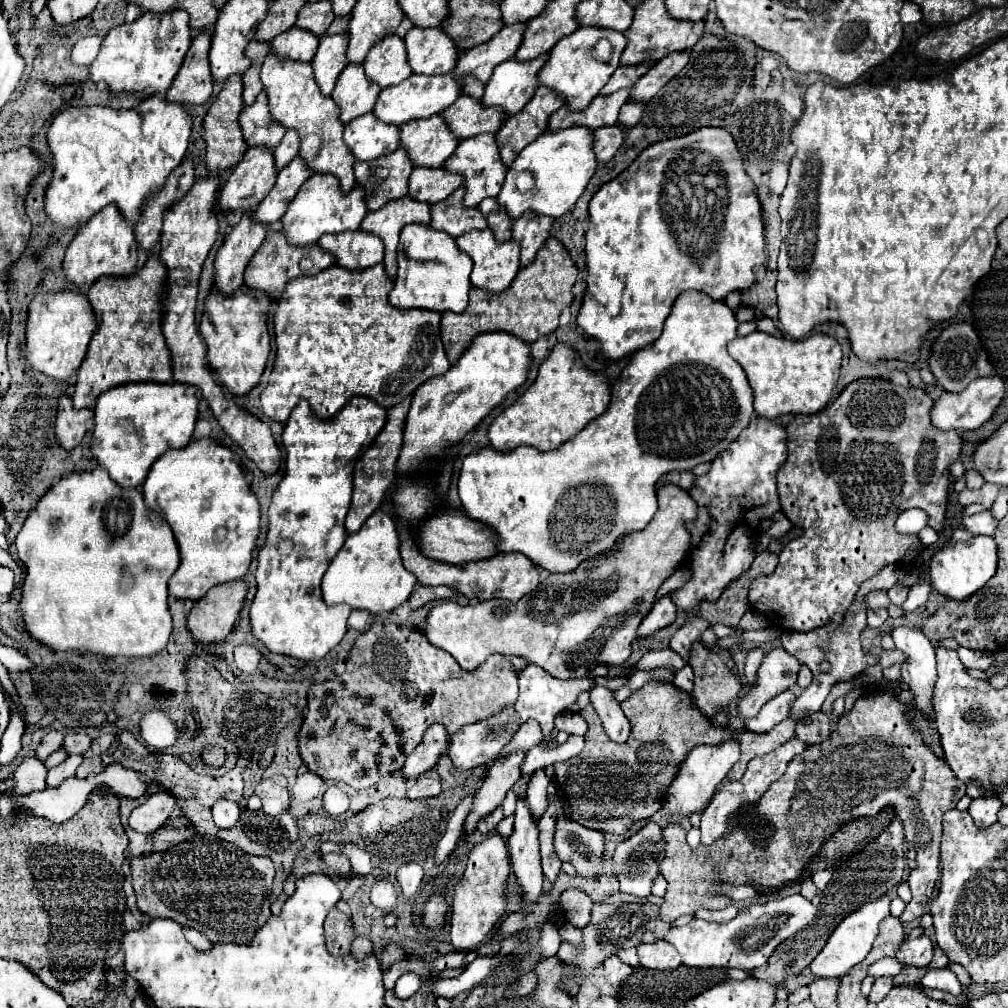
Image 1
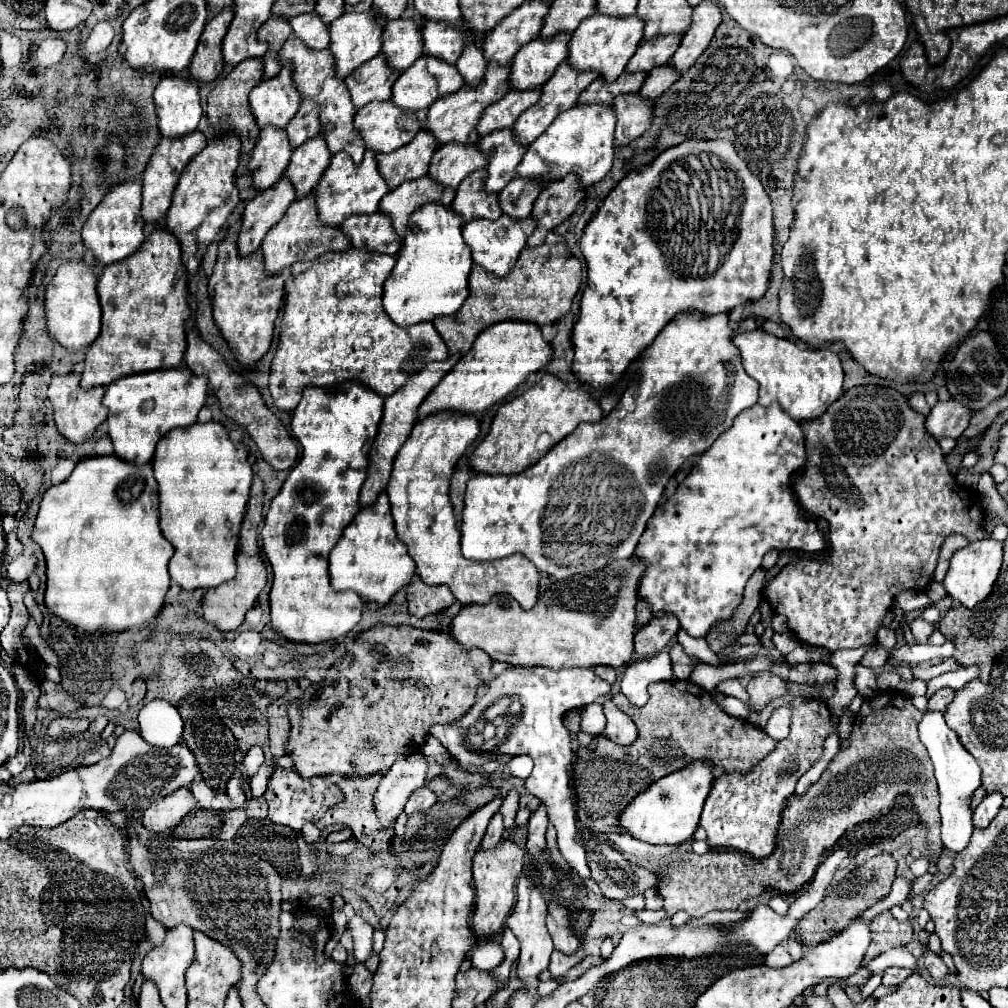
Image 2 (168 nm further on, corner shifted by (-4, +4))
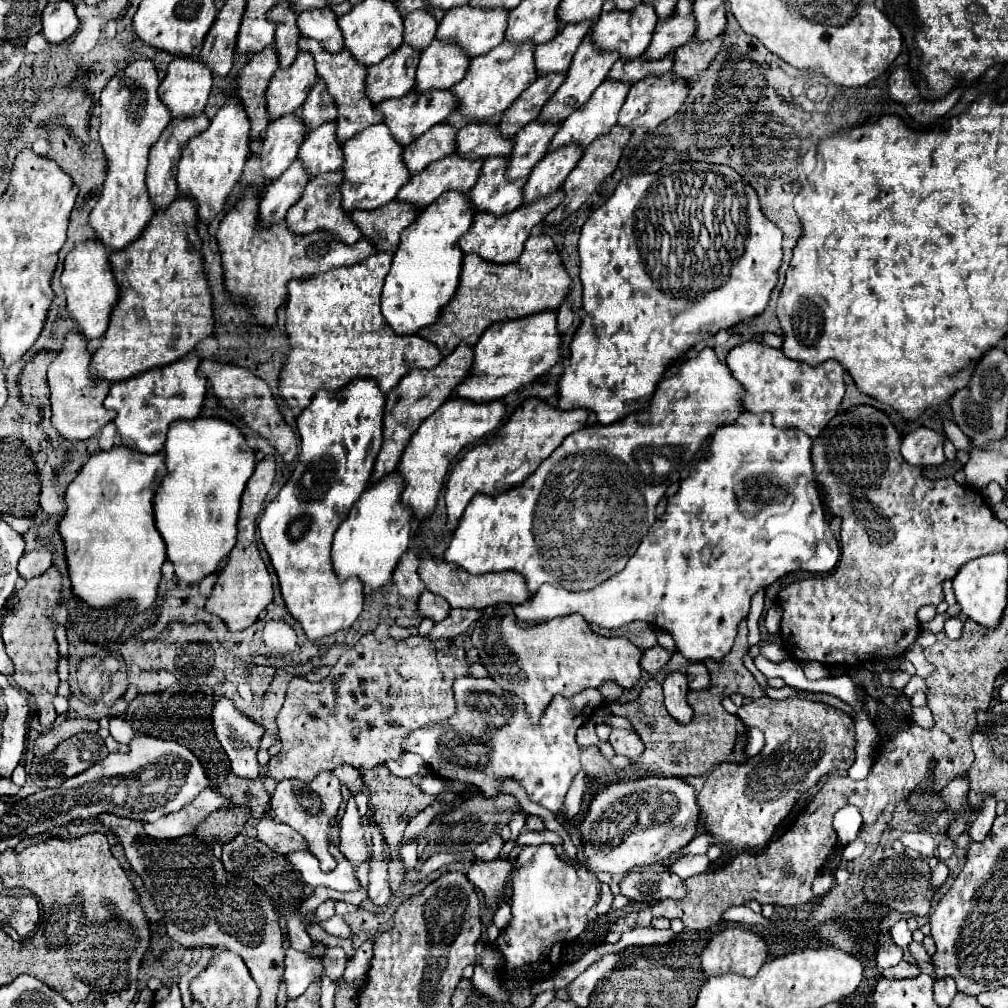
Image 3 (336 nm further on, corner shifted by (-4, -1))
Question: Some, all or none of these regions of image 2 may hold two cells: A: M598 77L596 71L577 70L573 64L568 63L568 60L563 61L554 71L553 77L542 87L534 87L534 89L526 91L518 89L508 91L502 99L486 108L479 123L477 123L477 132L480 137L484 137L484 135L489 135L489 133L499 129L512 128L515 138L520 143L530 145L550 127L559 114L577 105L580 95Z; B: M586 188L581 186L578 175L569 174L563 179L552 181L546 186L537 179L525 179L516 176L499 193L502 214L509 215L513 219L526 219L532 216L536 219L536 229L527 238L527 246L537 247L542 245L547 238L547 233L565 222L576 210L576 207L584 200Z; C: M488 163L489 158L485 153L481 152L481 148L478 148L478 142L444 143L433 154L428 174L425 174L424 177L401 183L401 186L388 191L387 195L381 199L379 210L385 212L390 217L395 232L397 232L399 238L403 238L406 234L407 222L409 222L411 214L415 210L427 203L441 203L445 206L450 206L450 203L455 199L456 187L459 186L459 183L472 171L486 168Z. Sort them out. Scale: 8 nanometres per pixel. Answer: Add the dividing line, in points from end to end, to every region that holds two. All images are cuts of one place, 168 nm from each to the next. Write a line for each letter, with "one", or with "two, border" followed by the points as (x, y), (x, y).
A: two, border (542, 87), (539, 98), (516, 119), (512, 127)
B: two, border (543, 187), (534, 200), (530, 212), (531, 215)
C: two, border (427, 174), (446, 187), (455, 188)

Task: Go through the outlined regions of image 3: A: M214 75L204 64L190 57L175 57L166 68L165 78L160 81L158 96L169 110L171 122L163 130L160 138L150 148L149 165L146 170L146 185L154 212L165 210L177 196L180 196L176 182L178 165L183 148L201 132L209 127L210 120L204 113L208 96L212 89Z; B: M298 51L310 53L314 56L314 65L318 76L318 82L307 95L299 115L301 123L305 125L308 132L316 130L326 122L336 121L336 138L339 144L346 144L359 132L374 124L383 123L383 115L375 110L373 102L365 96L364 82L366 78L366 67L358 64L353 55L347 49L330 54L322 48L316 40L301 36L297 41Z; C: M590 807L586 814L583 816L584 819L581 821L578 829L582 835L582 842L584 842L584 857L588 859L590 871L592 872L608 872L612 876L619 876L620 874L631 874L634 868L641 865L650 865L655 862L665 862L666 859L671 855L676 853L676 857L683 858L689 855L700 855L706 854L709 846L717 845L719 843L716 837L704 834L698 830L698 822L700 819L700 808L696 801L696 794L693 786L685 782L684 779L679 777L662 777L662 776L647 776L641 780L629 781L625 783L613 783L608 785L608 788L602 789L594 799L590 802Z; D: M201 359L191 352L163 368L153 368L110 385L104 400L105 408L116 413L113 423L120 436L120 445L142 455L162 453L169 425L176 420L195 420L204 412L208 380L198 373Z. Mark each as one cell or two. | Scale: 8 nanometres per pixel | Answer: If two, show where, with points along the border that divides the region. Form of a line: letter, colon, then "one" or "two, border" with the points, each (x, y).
A: two, border (203, 113), (192, 115), (189, 118), (172, 119)
B: two, border (318, 79), (326, 86), (327, 92), (334, 101), (336, 120)
C: two, border (700, 831), (688, 842), (676, 853)
D: one

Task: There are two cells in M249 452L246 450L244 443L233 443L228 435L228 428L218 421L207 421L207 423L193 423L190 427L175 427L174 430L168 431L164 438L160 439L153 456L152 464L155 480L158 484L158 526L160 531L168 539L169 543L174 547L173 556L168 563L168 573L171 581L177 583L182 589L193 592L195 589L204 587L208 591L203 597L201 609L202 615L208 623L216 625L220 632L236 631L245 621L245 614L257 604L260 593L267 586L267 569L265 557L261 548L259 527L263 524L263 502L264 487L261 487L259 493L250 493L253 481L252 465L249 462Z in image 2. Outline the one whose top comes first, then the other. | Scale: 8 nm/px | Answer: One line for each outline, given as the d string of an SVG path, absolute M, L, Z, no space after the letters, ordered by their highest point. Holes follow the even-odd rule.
M214 420L175 427L157 443L152 464L158 484L158 526L174 547L168 563L171 581L186 591L193 592L201 587L208 590L235 577L239 533L255 474L248 456L244 443L230 441L228 428Z
M264 487L259 493L250 493L247 501L245 517L239 533L239 543L236 556L236 574L229 582L208 589L203 597L202 615L208 623L216 625L220 632L236 631L245 621L245 614L257 604L260 593L267 586L267 569L265 557L261 548L259 527L263 524Z

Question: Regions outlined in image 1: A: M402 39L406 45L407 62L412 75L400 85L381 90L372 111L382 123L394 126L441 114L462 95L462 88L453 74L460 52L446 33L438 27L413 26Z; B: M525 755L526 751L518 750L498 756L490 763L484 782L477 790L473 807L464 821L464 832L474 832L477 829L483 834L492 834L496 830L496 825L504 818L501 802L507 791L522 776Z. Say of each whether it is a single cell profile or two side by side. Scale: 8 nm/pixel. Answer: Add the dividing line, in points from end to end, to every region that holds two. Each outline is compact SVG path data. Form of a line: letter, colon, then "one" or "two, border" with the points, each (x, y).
A: two, border (412, 73), (432, 74), (452, 73)
B: two, border (499, 807), (497, 806), (483, 816), (476, 823), (476, 828)

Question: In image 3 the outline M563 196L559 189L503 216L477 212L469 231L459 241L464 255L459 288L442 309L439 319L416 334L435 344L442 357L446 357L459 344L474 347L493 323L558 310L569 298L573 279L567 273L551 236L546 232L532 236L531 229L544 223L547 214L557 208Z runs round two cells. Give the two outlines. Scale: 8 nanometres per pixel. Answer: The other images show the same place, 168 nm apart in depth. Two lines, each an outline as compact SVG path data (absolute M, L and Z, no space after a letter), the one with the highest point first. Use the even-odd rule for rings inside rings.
M560 189L553 192L550 196L545 196L536 202L521 205L513 212L503 216L493 216L487 212L477 212L474 215L469 231L461 237L459 248L463 251L463 255L476 254L483 260L493 262L493 264L510 264L515 262L524 252L525 241L530 238L531 229L538 224L543 224L544 219L557 208L563 199L563 191Z
M546 232L541 236L530 236L525 241L524 252L510 264L493 264L476 254L466 254L457 292L442 309L439 319L416 334L435 344L442 357L450 356L459 344L474 347L493 323L558 310L569 298L571 286L572 276L567 273L559 257L556 243Z

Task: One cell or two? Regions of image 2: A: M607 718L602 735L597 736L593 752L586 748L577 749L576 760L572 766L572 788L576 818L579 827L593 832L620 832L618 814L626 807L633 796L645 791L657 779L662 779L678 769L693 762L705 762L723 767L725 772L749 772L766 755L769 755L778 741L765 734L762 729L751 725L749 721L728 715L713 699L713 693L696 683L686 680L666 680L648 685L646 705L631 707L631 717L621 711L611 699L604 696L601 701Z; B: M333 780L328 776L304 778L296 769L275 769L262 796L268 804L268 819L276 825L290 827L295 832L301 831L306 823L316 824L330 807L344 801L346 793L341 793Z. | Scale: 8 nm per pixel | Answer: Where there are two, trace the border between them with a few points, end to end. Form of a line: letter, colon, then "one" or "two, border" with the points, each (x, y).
A: two, border (630, 717), (634, 722), (637, 733), (634, 741), (628, 745), (617, 744), (603, 733)
B: one

